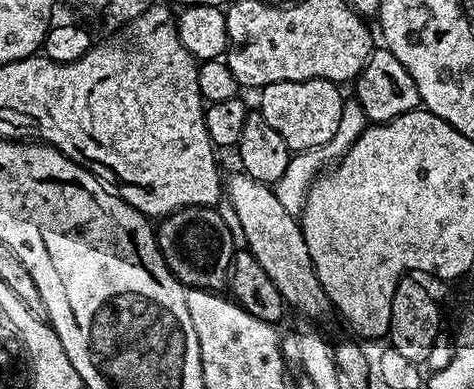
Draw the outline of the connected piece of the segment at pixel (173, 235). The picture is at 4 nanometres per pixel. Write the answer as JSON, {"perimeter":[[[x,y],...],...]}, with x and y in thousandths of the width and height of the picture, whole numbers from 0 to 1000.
{"perimeter":[[[395,530],[390,537],[373,540],[350,553],[331,586],[329,612],[335,627],[335,645],[342,648],[350,684],[359,689],[367,710],[388,738],[401,743],[435,743],[464,748],[477,738],[485,717],[485,697],[492,681],[500,640],[494,632],[487,596],[479,586],[466,548],[460,537],[439,530]]]}

